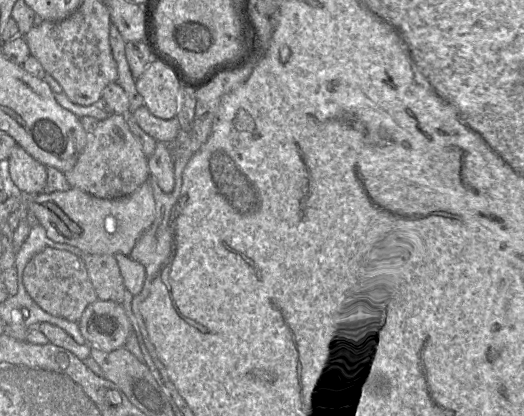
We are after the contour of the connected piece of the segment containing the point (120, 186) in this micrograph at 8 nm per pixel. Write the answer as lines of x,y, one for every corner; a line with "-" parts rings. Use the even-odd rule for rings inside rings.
111,114
104,120
79,118
86,134
86,145
74,167
64,173
71,188
96,198
117,199
131,195
149,177
148,159
141,144
129,130
122,115

